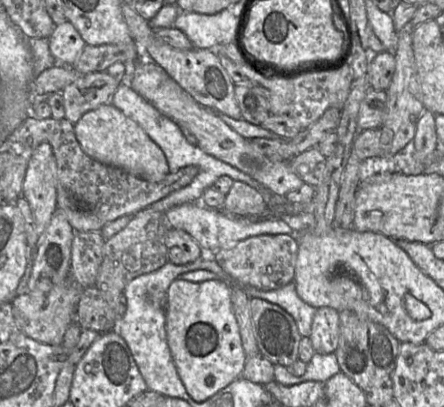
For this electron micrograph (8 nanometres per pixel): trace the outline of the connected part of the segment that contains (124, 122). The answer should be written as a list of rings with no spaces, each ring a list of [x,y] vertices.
[[[110,103],[90,110],[74,123],[74,133],[82,150],[94,160],[121,168],[151,182],[164,179],[169,165],[162,149],[132,119]]]

